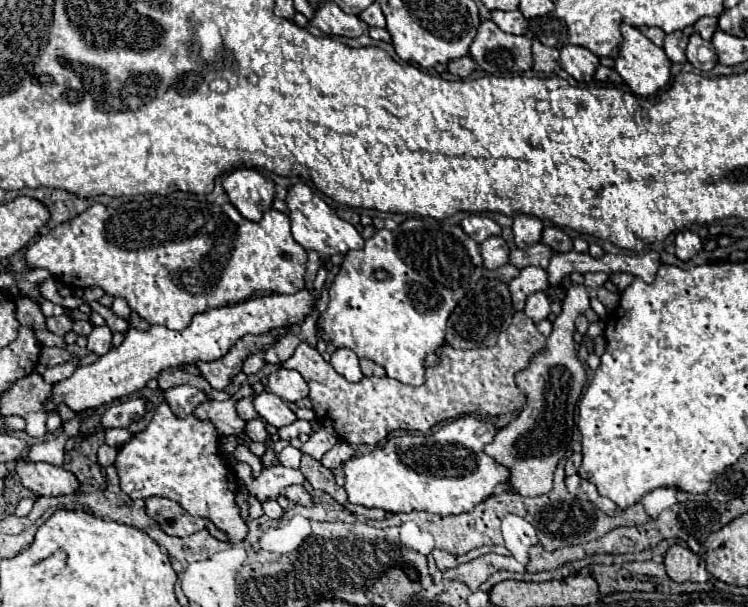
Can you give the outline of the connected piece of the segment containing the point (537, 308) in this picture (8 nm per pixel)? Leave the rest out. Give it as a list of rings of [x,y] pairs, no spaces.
[[[534,292],[534,294],[530,294],[528,300],[526,300],[524,314],[526,314],[528,318],[532,318],[536,324],[538,324],[540,320],[548,318],[548,314],[550,314],[550,302],[548,302],[546,294],[544,294],[544,292]]]

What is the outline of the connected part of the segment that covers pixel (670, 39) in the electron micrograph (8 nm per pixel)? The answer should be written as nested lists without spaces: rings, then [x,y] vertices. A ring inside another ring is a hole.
[[[672,32],[664,38],[664,52],[672,62],[686,62],[688,36],[684,32]]]

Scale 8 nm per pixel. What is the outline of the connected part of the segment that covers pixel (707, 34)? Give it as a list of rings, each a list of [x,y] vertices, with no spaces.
[[[714,16],[700,18],[700,20],[694,24],[694,30],[696,30],[704,40],[712,40],[714,32],[718,30],[718,20],[716,20]]]

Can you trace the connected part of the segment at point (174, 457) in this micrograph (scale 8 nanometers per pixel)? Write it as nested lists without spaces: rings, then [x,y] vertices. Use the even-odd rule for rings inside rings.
[[[160,404],[154,412],[152,422],[138,434],[134,434],[120,450],[118,458],[114,462],[118,476],[120,476],[120,488],[126,492],[132,500],[136,498],[150,498],[150,496],[164,496],[170,500],[176,500],[188,514],[210,518],[222,532],[228,534],[230,542],[242,542],[248,534],[246,522],[240,518],[238,506],[234,502],[236,494],[236,474],[224,464],[222,454],[218,452],[218,434],[210,422],[200,422],[192,414],[184,420],[176,418],[168,404]]]

